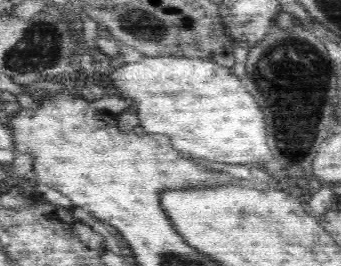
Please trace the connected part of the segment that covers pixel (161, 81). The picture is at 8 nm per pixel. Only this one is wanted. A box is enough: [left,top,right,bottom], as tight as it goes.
[109,55,274,167]

